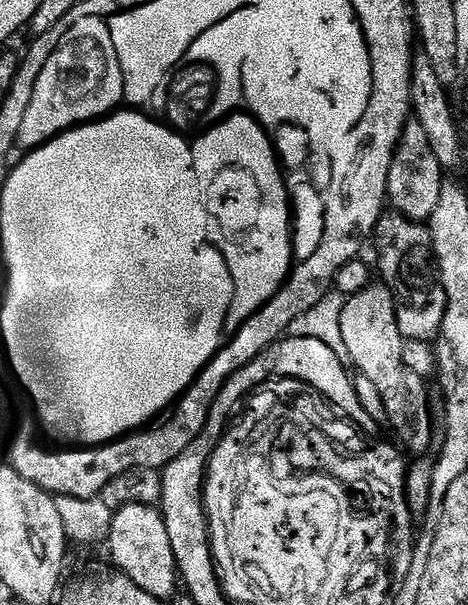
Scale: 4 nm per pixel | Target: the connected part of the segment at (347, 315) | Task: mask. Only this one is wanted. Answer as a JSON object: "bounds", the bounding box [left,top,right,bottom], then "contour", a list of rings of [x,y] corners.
{"bounds":[341,284,432,456],"contour":[[[377,284],[377,286],[368,286],[365,290],[358,291],[353,298],[349,297],[342,308],[341,330],[346,342],[346,350],[349,353],[348,362],[353,367],[358,366],[359,373],[369,377],[378,388],[379,395],[382,396],[390,429],[392,428],[396,433],[397,440],[395,441],[405,451],[408,449],[410,453],[416,454],[412,456],[427,455],[424,453],[432,446],[432,406],[428,403],[428,386],[424,383],[425,375],[412,370],[403,360],[403,346],[406,339],[396,319],[396,300],[392,297],[391,290],[383,284]]]}

